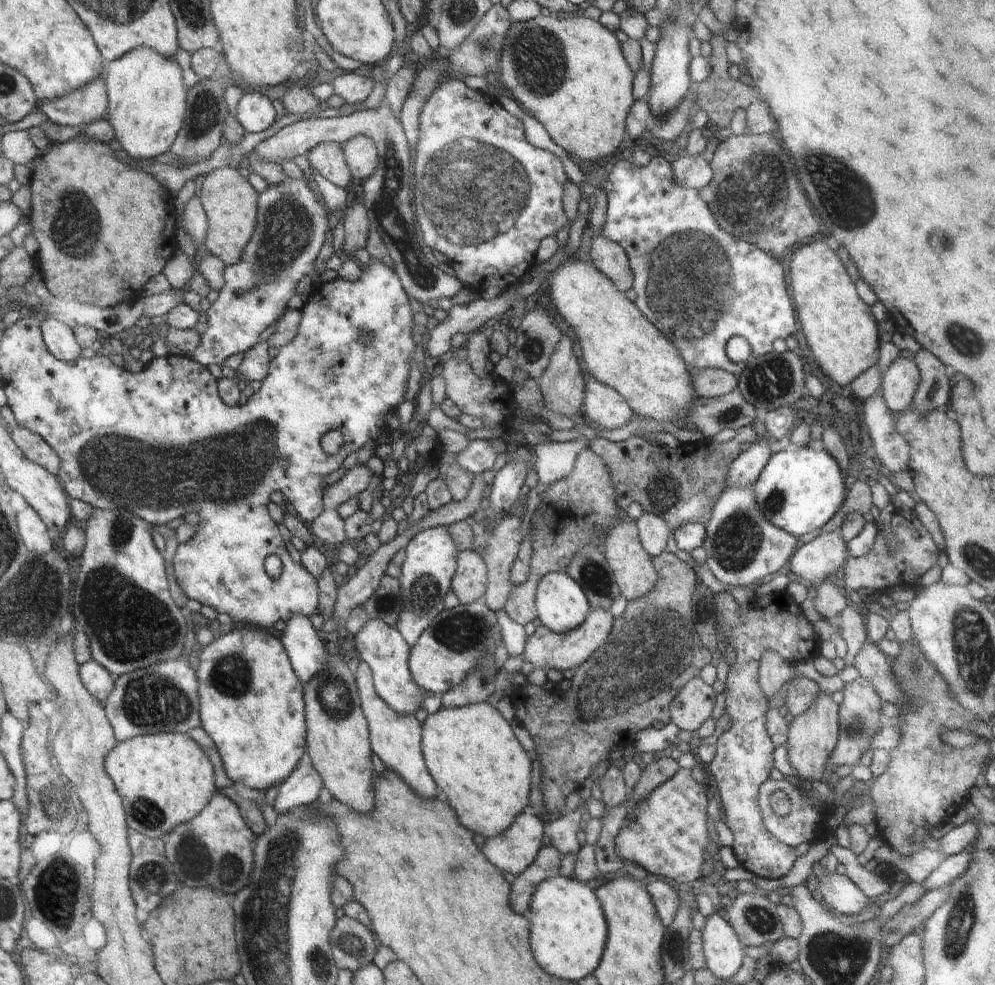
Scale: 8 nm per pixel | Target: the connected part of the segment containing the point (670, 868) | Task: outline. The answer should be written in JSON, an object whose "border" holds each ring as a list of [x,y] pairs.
{"border":[[[679,767],[671,779],[656,787],[642,802],[640,812],[633,812],[633,821],[622,825],[615,840],[615,849],[623,864],[633,862],[652,876],[664,878],[673,885],[694,886],[704,860],[706,830],[706,792],[692,778],[690,769]]]}

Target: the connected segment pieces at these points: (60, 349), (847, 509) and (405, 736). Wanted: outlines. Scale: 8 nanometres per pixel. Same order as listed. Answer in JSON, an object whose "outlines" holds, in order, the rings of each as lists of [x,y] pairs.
{"outlines":[[[[49,318],[42,323],[47,347],[59,359],[75,365],[83,358],[75,330],[65,322],[56,318]]],[[[856,481],[852,486],[848,488],[846,492],[846,499],[840,505],[840,508],[836,511],[836,514],[814,533],[808,533],[804,535],[804,538],[797,537],[796,548],[799,549],[803,544],[811,541],[813,538],[820,536],[823,532],[839,531],[841,530],[842,521],[845,516],[850,513],[868,513],[872,504],[872,495],[870,486],[864,481]]],[[[358,661],[359,697],[362,699],[362,709],[366,720],[372,727],[372,750],[376,753],[386,768],[396,771],[421,797],[425,799],[440,796],[438,783],[428,770],[426,759],[422,758],[423,726],[416,720],[414,714],[397,713],[375,690],[374,676],[366,661]]]]}

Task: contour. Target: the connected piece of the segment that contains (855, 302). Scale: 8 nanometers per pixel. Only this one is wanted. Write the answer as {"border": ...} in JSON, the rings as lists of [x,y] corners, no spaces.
{"border":[[[826,239],[809,242],[793,252],[792,260],[790,260],[790,282],[792,282],[796,310],[799,310],[800,326],[812,350],[812,356],[825,376],[847,390],[849,383],[868,370],[878,360],[878,354],[880,354],[878,330],[876,330],[877,320],[874,320],[872,310],[858,298],[848,272],[844,270],[838,256],[828,248]]]}

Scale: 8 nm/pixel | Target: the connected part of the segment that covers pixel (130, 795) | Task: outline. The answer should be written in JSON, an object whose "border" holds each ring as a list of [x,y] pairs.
{"border":[[[188,733],[142,735],[119,743],[107,756],[107,769],[123,796],[130,830],[166,838],[208,808],[219,792],[214,764]]]}

